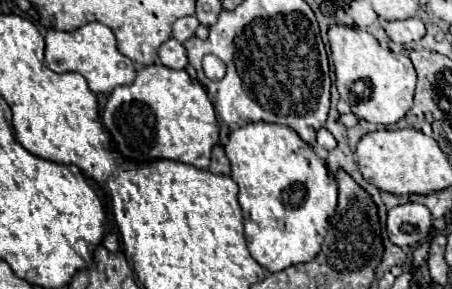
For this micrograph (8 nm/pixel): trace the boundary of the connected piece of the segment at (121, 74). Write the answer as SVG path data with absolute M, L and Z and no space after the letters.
M89 22L75 32L51 28L45 36L45 64L53 72L79 72L93 94L109 94L115 86L131 84L137 74L133 62L117 50L115 34L101 22Z

